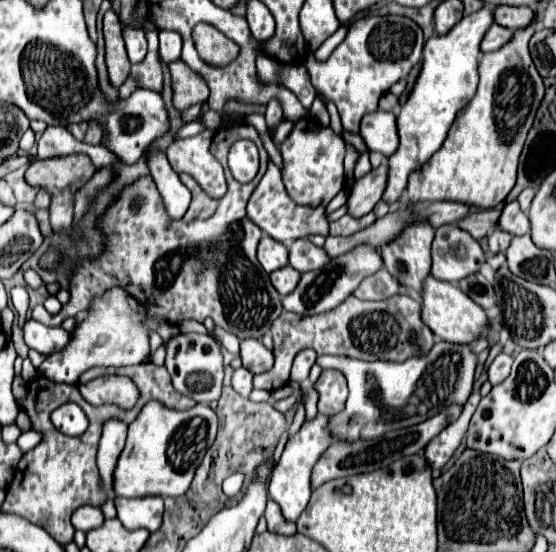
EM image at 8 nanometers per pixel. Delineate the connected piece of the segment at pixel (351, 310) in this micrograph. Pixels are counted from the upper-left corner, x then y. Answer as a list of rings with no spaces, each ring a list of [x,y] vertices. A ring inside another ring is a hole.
[[[396,294],[380,302],[364,302],[348,296],[332,312],[322,312],[320,316],[300,316],[294,312],[282,312],[272,324],[274,340],[274,366],[268,372],[254,376],[254,388],[274,392],[282,388],[290,378],[290,366],[294,356],[304,348],[314,348],[316,354],[342,354],[360,360],[408,360],[412,356],[422,356],[434,346],[434,336],[420,318],[420,302]]]

